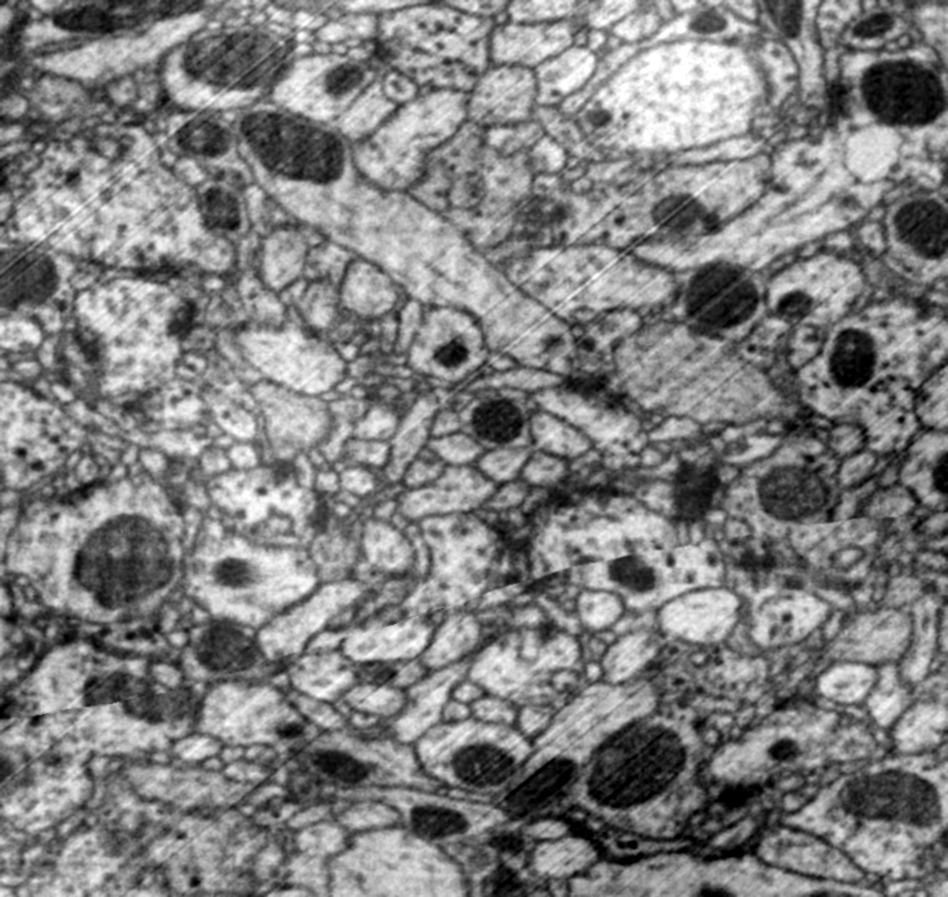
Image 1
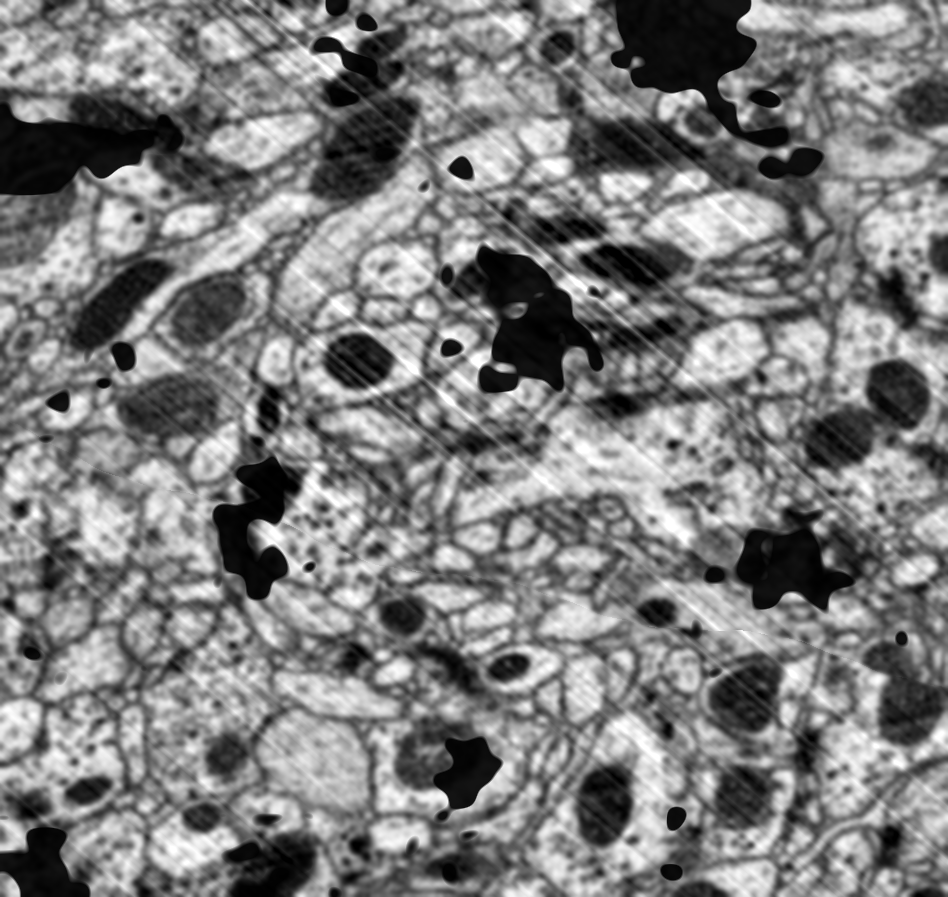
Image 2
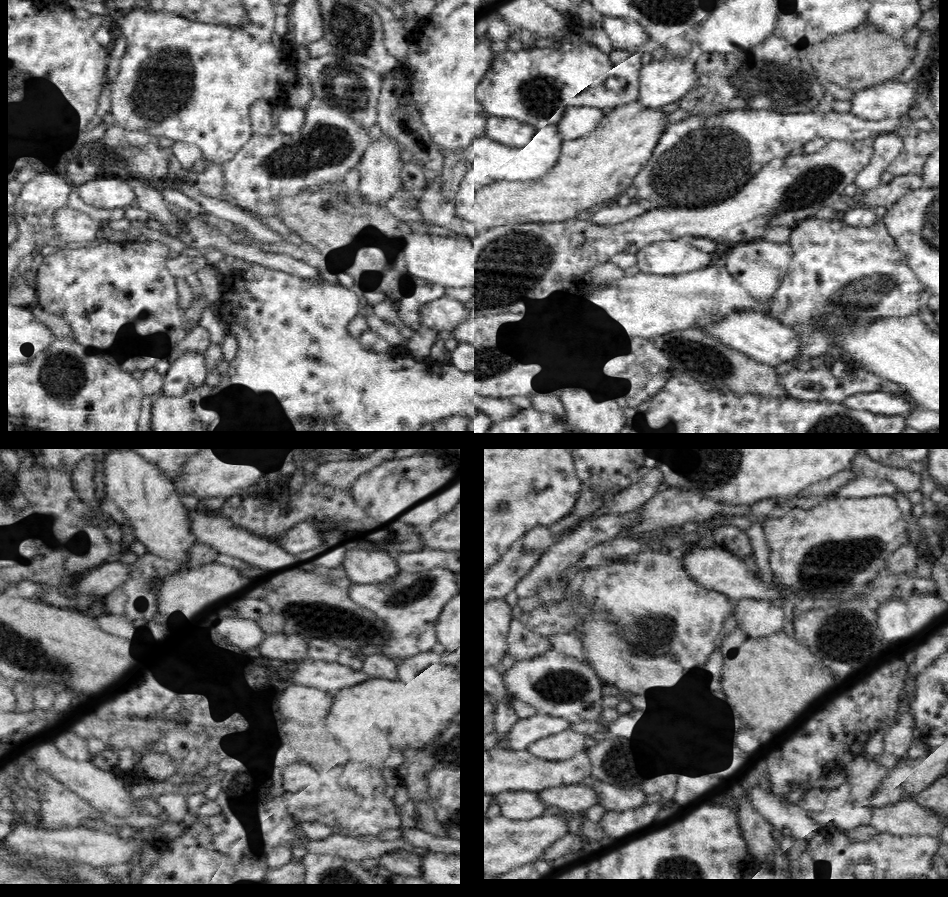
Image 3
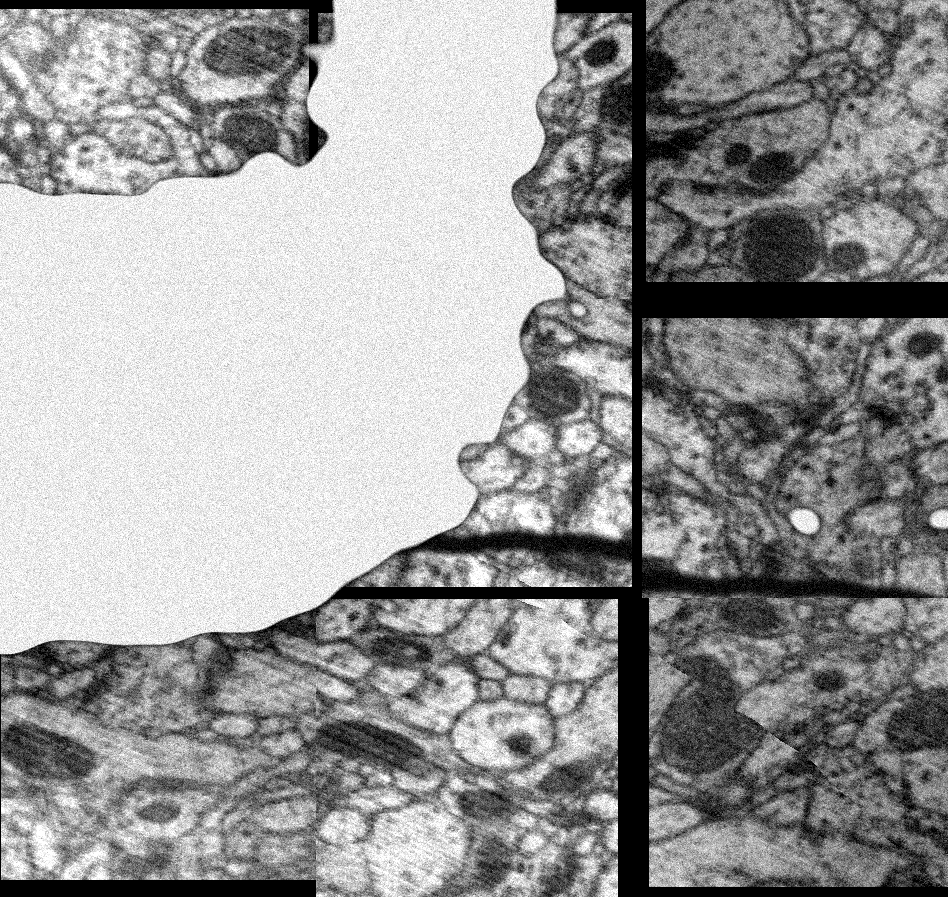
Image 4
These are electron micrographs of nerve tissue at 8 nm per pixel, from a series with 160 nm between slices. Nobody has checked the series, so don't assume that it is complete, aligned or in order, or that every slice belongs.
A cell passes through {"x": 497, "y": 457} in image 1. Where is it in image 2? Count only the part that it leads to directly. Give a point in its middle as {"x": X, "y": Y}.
{"x": 444, "y": 557}

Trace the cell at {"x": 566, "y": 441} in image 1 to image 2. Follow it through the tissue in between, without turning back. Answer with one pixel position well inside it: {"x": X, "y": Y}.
{"x": 307, "y": 611}

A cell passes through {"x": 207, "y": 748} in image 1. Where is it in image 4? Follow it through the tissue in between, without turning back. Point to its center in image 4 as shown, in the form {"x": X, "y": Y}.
{"x": 242, "y": 724}

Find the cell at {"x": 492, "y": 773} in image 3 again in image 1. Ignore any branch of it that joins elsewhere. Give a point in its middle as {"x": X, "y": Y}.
{"x": 460, "y": 448}

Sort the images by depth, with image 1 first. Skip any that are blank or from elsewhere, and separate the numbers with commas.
1, 4, 3, 2

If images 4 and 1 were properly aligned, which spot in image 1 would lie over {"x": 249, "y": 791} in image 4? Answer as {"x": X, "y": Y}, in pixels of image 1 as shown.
{"x": 187, "y": 820}

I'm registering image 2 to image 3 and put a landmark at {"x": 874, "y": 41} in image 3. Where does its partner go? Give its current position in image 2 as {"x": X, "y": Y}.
{"x": 109, "y": 494}

